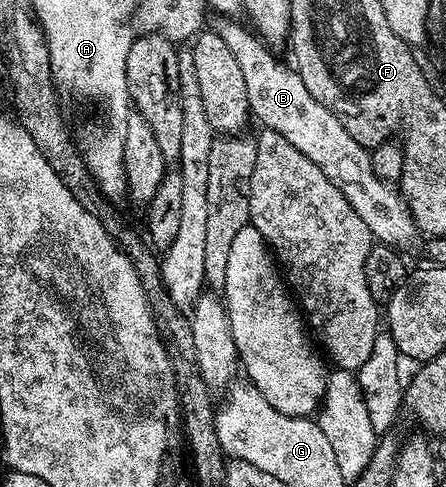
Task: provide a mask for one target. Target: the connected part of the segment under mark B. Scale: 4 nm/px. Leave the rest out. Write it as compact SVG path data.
M225 20L221 23L217 31L231 54L238 59L252 119L258 120L264 130L283 134L299 154L311 158L311 162L315 162L315 166L319 166L319 170L323 170L323 174L341 191L343 198L347 198L355 214L367 222L367 230L371 230L378 245L396 250L411 247L419 239L419 233L409 207L393 184L385 184L376 178L370 149L355 142L355 138L343 130L343 122L339 122L339 118L335 118L335 114L331 114L331 110L321 102L315 101L297 70L292 65L284 66L278 62L276 55L252 31L235 24L237 22Z

